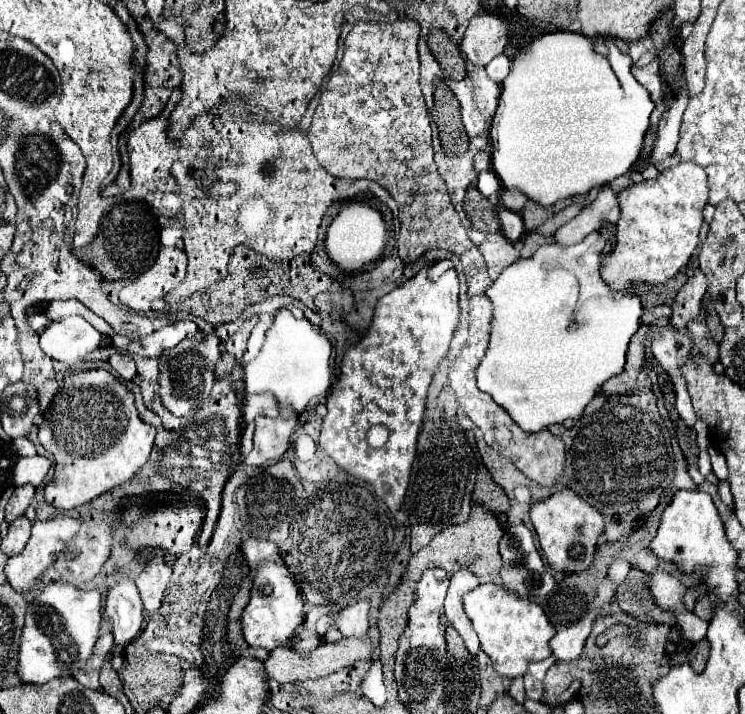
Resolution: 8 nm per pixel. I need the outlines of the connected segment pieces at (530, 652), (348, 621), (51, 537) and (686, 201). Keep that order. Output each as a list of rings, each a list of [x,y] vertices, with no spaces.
[[[478,585],[470,593],[466,593],[464,611],[472,621],[474,631],[478,633],[482,651],[490,657],[492,667],[500,677],[522,677],[528,663],[542,661],[552,655],[548,641],[556,631],[538,603],[516,597],[500,585]]]
[[[358,601],[356,605],[350,605],[342,609],[342,615],[338,619],[338,629],[344,637],[362,637],[368,631],[368,601]]]
[[[66,515],[48,519],[48,521],[34,521],[32,535],[30,535],[30,541],[26,543],[24,551],[10,557],[6,563],[6,577],[12,585],[12,589],[18,593],[28,593],[42,579],[44,571],[56,561],[56,557],[64,549],[64,545],[78,533],[78,529],[80,529],[80,523]]]
[[[682,163],[666,169],[656,179],[642,181],[618,193],[622,217],[616,225],[616,249],[604,255],[602,279],[614,291],[634,285],[660,285],[686,267],[698,245],[702,211],[708,203],[708,181],[700,165]]]

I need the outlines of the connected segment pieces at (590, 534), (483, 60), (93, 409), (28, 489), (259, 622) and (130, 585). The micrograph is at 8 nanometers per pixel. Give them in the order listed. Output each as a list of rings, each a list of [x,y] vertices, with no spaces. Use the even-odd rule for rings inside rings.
[[[560,489],[548,499],[534,503],[530,509],[530,519],[538,535],[542,553],[554,571],[578,573],[590,567],[598,537],[604,531],[602,513],[598,513],[592,505],[586,505],[586,501],[582,501],[572,489]]]
[[[480,13],[470,19],[460,49],[466,55],[466,59],[474,65],[488,65],[496,55],[504,51],[506,41],[506,23],[492,13]]]
[[[92,369],[66,377],[66,383],[56,393],[52,405],[44,413],[44,425],[38,429],[40,445],[54,455],[54,483],[44,487],[46,501],[58,509],[74,509],[92,499],[124,485],[148,461],[156,429],[146,425],[134,407],[134,395],[118,379],[104,369]]]
[[[32,485],[14,487],[14,493],[12,493],[12,497],[6,505],[6,523],[12,523],[16,517],[22,517],[24,511],[28,509],[32,497],[34,497],[34,487]]]
[[[282,561],[260,565],[250,593],[250,603],[242,613],[242,631],[246,643],[250,647],[264,647],[272,651],[276,647],[286,645],[296,635],[296,629],[302,623],[304,623],[304,601],[288,567]]]
[[[120,579],[110,589],[104,613],[112,625],[116,645],[126,645],[138,637],[144,623],[144,607],[134,581]]]

